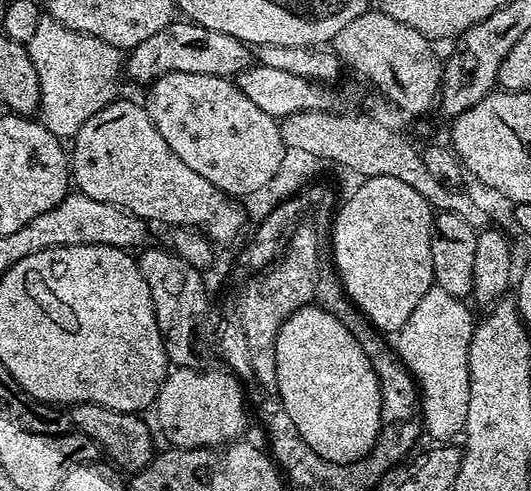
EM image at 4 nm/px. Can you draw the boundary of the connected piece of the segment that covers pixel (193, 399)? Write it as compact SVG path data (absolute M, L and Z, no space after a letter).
M199 367L176 368L165 375L154 413L173 448L215 448L239 441L244 432L244 392L231 371L200 372Z

